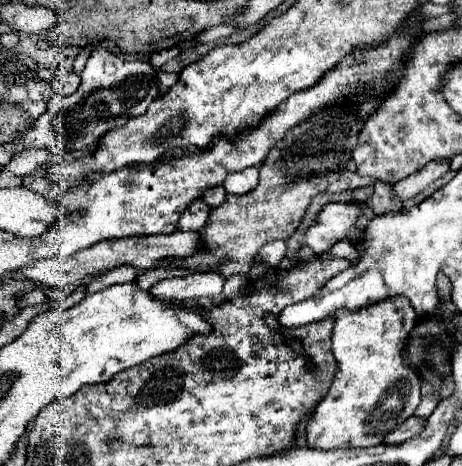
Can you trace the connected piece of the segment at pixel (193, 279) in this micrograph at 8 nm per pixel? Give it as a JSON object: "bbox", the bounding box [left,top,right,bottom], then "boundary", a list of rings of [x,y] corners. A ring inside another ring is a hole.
{"bbox":[150,274,224,300],"boundary":[[[188,274],[180,278],[170,278],[154,284],[150,294],[156,298],[194,298],[194,300],[208,300],[218,298],[224,290],[224,278],[220,274]]]}

